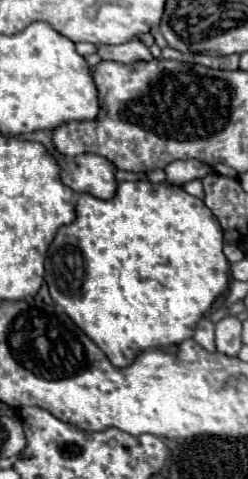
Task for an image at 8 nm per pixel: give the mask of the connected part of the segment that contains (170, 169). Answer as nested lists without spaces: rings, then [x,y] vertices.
[[[187,159],[187,161],[173,161],[165,167],[167,173],[167,183],[171,185],[183,185],[193,179],[203,179],[205,175],[213,173],[213,167],[207,163],[201,163],[197,159]]]

